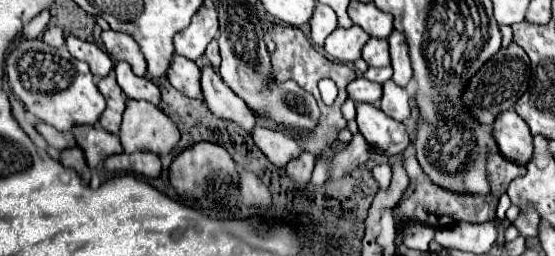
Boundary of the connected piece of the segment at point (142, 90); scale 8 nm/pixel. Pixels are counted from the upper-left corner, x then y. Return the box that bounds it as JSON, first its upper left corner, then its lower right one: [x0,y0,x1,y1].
[115,60,161,104]

